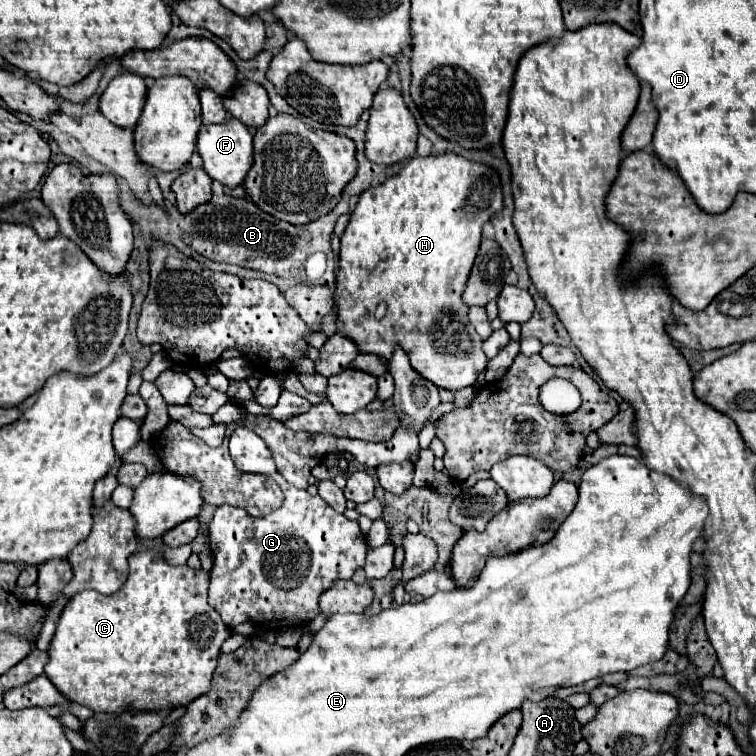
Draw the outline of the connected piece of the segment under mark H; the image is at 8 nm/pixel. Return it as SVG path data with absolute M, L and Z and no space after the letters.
M444 152L438 156L412 156L410 160L404 162L402 170L388 178L382 186L376 188L368 188L360 194L360 200L354 208L354 212L350 214L350 222L342 234L342 246L340 246L340 272L336 276L336 306L338 306L338 320L342 322L342 334L350 334L348 338L352 338L358 346L360 352L366 354L376 354L384 360L388 360L392 356L392 346L402 346L404 352L410 356L410 362L414 366L414 370L418 370L424 378L428 378L430 382L434 382L438 388L446 388L446 390L462 390L466 386L474 386L474 382L478 380L478 374L486 368L486 354L482 352L482 338L476 334L476 330L472 330L470 322L468 322L468 306L462 302L462 292L470 274L470 268L474 264L478 246L482 240L482 226L504 208L504 198L502 198L502 182L500 182L500 174L496 168L486 166L482 162L472 162L456 152Z

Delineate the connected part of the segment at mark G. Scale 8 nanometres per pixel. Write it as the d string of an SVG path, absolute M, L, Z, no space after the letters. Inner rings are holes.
M238 426L230 436L230 456L240 472L246 474L262 474L272 478L284 492L284 504L264 518L254 518L246 514L246 510L234 506L218 506L212 520L210 520L210 548L214 556L214 566L210 572L210 588L208 588L208 602L210 606L222 616L222 622L228 628L234 628L240 622L254 622L254 624L268 624L276 628L290 628L298 624L308 624L318 616L318 598L328 584L342 578L352 578L356 568L364 566L366 558L366 538L358 528L358 522L348 520L344 514L330 508L318 494L312 496L306 490L300 490L278 474L270 450L264 440L250 428ZM302 554L308 554L308 566L302 570L298 568L298 560Z

